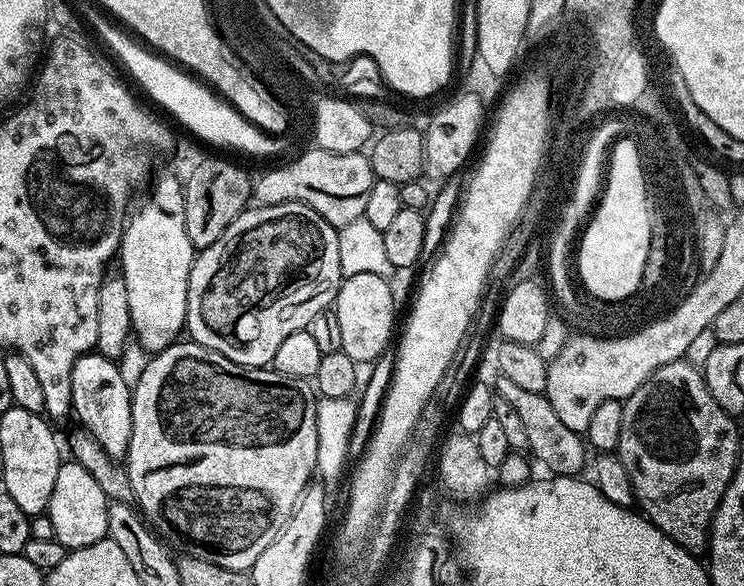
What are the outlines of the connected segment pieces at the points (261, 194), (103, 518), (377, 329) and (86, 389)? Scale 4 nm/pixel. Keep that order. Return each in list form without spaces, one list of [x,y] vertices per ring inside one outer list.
[[[315,146],[309,147],[309,152],[304,152],[300,157],[297,158],[293,164],[284,164],[281,168],[272,168],[269,172],[264,172],[259,177],[258,175],[255,177],[254,183],[252,185],[252,194],[257,205],[261,204],[281,204],[283,200],[297,200],[298,202],[302,202],[306,206],[310,206],[313,208],[315,212],[318,214],[322,214],[322,218],[326,218],[326,222],[330,222],[337,228],[337,230],[342,229],[347,226],[350,222],[354,222],[355,220],[361,219],[364,215],[364,211],[366,210],[366,198],[370,198],[370,186],[373,182],[373,174],[372,174],[372,161],[369,159],[367,155],[363,151],[359,152],[328,152],[325,148],[318,148]]]
[[[75,462],[61,463],[58,479],[54,482],[54,494],[50,494],[47,516],[54,526],[54,538],[69,550],[85,548],[108,535],[109,498],[94,477],[83,466]]]
[[[354,274],[341,283],[334,301],[338,314],[338,331],[342,334],[340,351],[350,354],[357,365],[379,360],[389,347],[392,327],[396,324],[396,300],[389,281],[378,274]]]
[[[93,350],[74,362],[72,410],[75,419],[81,420],[82,428],[97,440],[106,454],[127,457],[132,433],[132,388],[122,382],[120,365],[113,357]]]

